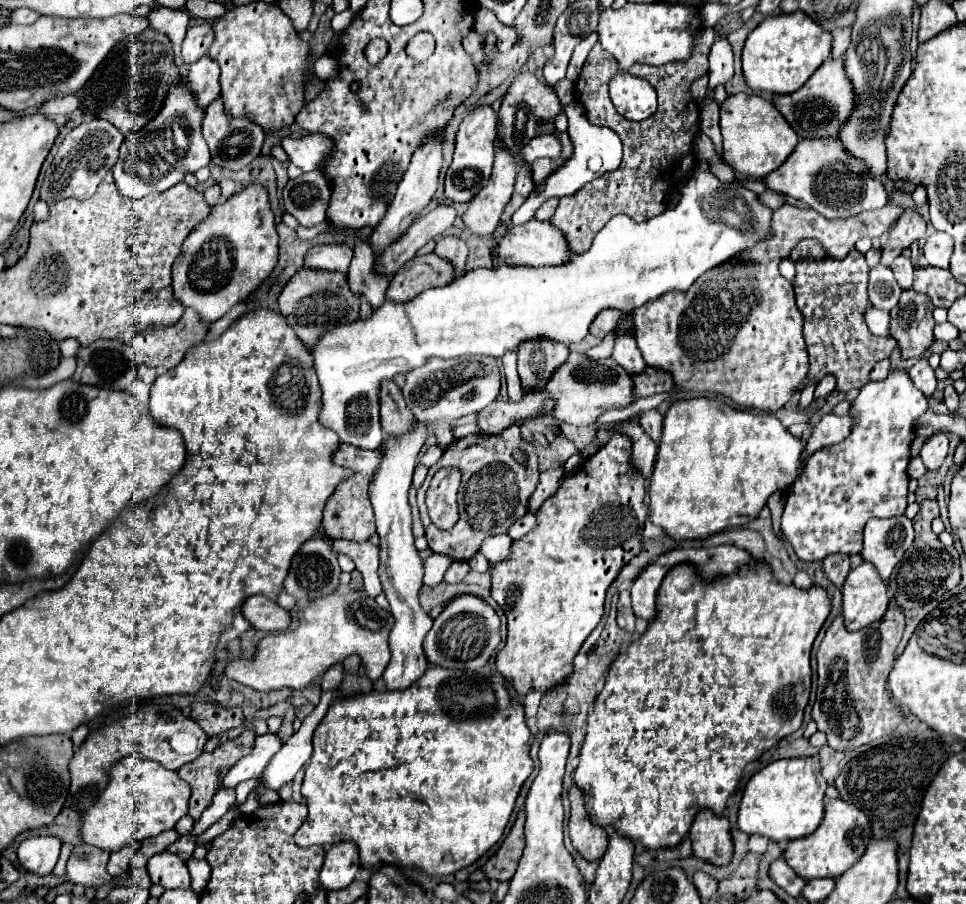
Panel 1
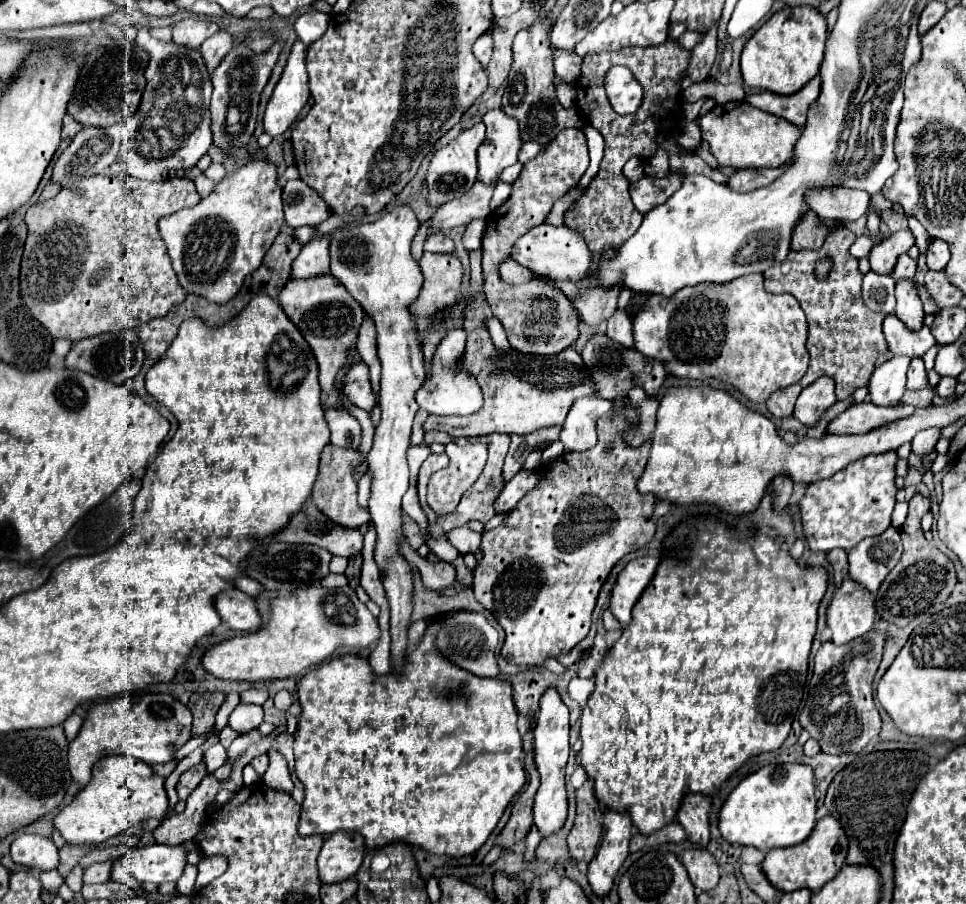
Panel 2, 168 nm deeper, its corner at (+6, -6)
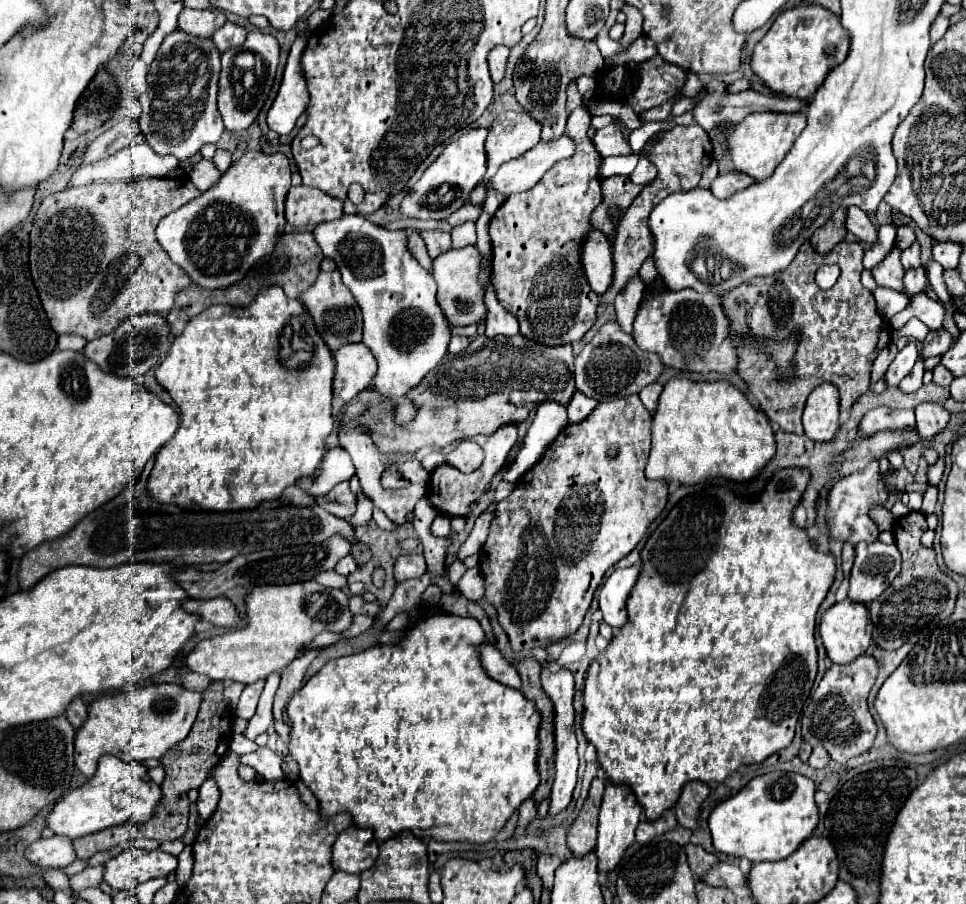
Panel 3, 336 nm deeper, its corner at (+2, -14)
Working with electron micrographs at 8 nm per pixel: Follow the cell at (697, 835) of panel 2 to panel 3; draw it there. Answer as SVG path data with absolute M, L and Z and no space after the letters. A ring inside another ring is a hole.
M686 782L682 794L674 806L676 820L684 828L698 828L698 812L704 798L710 794L710 788L704 782Z

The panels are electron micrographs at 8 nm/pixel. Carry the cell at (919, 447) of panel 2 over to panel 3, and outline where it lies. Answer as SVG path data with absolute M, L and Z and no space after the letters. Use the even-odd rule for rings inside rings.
M922 402L916 406L916 428L924 442L930 442L940 430L946 428L950 420L948 410L936 402Z

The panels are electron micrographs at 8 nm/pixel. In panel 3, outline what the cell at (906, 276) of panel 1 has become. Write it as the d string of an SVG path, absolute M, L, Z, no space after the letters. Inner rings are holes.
M914 242L910 248L902 250L902 266L908 270L912 266L920 266L920 244Z

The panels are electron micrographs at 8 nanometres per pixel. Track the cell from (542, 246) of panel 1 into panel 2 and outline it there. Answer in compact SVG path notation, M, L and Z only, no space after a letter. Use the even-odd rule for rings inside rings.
M540 224L528 230L528 234L520 236L512 246L512 258L540 276L548 276L552 280L570 280L570 282L582 280L588 274L588 268L592 266L592 252L588 250L584 238L566 226L556 228L550 224Z

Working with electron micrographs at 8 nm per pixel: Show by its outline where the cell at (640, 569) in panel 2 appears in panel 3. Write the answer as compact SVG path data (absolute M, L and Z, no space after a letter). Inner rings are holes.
M640 566L616 568L600 586L598 606L602 610L604 622L612 628L620 628L626 622L626 598L638 580L638 574Z

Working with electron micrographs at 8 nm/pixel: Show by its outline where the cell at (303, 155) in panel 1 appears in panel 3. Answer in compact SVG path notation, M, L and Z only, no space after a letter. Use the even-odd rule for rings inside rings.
M296 38L286 62L278 96L268 112L268 126L278 134L290 134L298 116L304 114L308 106L308 90L304 82L304 72L300 68L300 58L304 48L306 40Z

